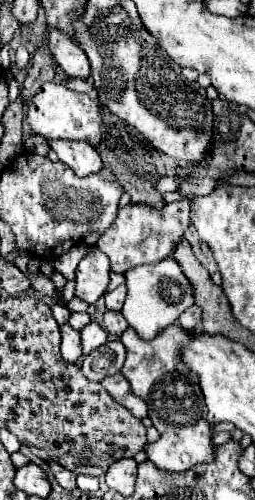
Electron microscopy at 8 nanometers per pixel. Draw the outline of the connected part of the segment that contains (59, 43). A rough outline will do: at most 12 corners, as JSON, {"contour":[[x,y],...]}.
{"contour":[[50,30],[58,66],[70,78],[90,78],[90,62],[70,36]]}

